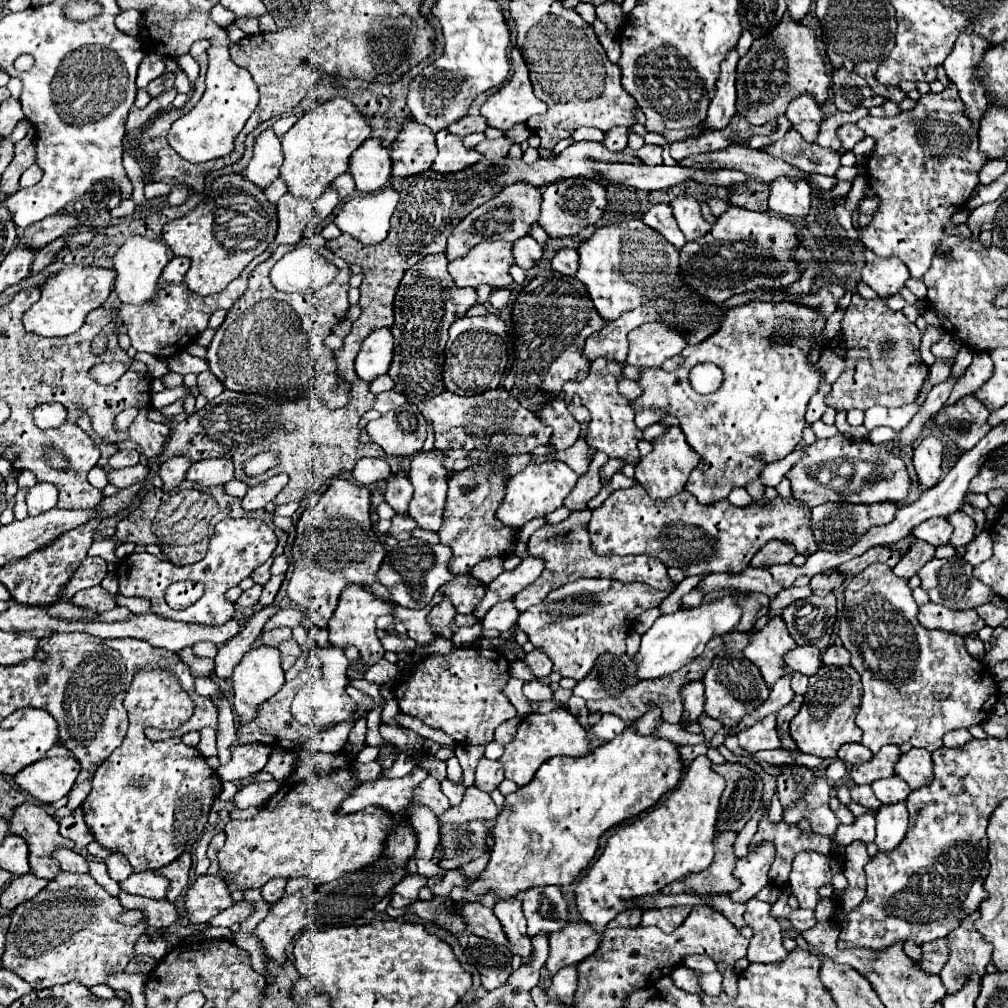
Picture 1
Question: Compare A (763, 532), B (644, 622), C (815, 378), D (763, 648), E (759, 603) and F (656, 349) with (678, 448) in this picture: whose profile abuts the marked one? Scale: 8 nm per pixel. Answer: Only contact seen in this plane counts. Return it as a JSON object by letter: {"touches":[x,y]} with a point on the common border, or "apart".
{"A":{"touches":[654,497]},"B":"apart","C":{"touches":[693,449]},"D":"apart","E":"apart","F":"apart"}

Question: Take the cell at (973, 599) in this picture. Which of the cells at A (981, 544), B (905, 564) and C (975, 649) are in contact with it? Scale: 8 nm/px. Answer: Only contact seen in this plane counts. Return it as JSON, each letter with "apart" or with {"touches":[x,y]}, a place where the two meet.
{"A":{"touches":[967,561]},"B":{"touches":[923,565]},"C":"apart"}

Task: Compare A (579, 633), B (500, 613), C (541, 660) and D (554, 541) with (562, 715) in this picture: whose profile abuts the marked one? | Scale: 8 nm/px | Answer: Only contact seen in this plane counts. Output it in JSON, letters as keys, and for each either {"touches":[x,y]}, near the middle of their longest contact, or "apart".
{"A":"apart","B":"apart","C":"apart","D":"apart"}

